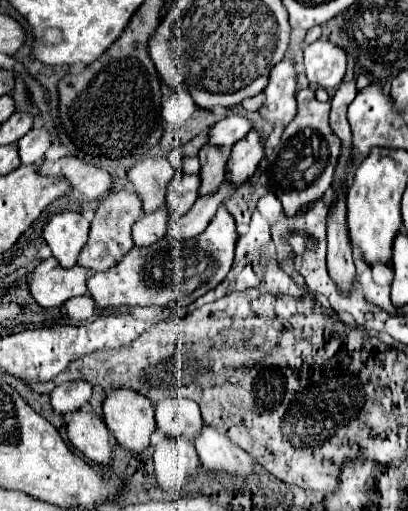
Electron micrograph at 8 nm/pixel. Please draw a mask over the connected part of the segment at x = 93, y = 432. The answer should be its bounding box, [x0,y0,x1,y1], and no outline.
[66,407,112,465]

